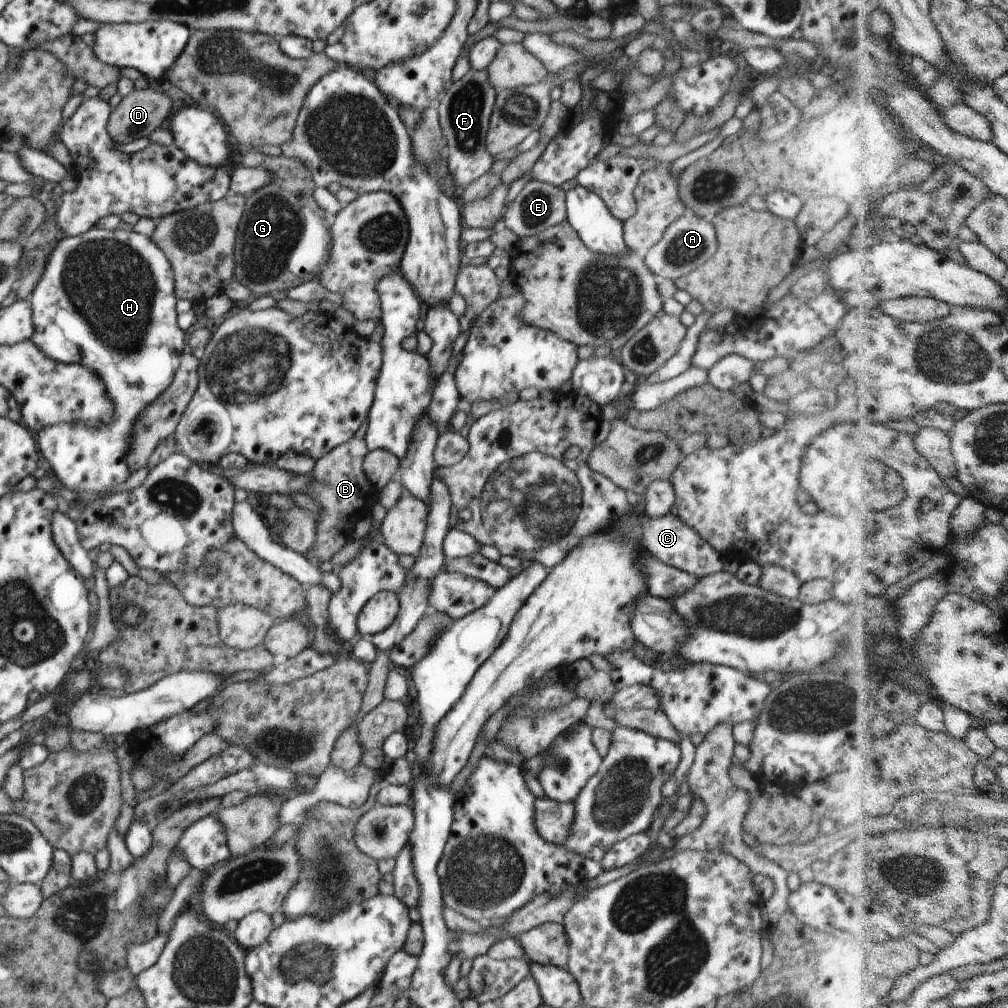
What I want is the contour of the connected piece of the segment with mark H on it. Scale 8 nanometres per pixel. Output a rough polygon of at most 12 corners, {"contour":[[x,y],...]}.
{"contour":[[62,237],[30,339],[102,380],[115,419],[37,445],[66,493],[102,492],[188,332],[151,239]]}

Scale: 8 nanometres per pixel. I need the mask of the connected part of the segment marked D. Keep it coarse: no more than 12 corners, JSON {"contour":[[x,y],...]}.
{"contour":[[134,89],[111,112],[116,144],[146,138],[170,118],[163,91]]}

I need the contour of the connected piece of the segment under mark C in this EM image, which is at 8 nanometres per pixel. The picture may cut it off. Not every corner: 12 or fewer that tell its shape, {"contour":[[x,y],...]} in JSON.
{"contour":[[671,513],[648,518],[651,556],[697,579],[725,560]]}

